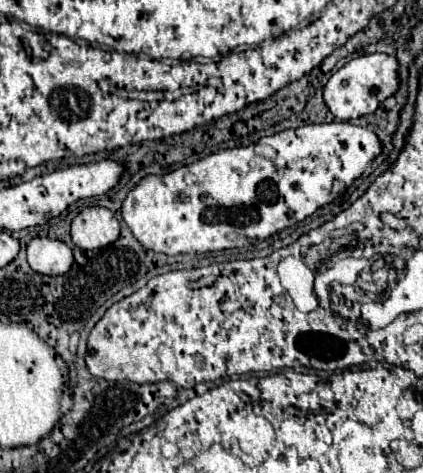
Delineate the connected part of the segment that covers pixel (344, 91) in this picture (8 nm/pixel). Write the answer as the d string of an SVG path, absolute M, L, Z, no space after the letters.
M374 53L374 55L364 55L358 59L348 61L342 69L338 69L330 81L324 87L324 101L328 109L334 113L334 117L342 121L358 119L362 115L374 113L382 101L392 97L398 91L398 61L392 55L386 53Z

